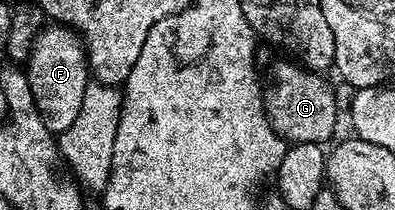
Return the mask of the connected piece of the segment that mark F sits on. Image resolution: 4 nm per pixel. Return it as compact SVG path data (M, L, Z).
M49 25L31 44L27 60L27 74L33 100L41 114L41 124L49 131L60 133L75 121L79 105L83 105L83 93L91 81L89 60L85 58L85 45L72 27Z

